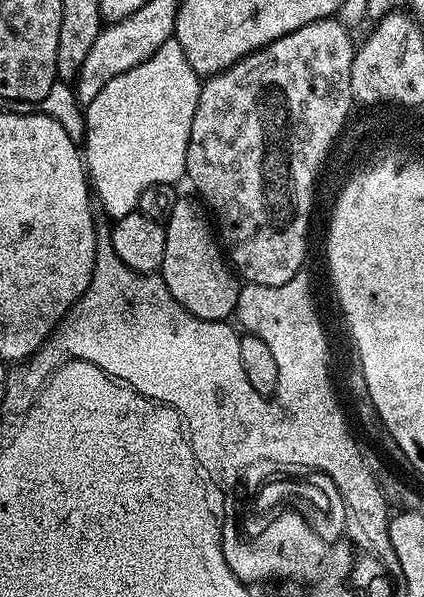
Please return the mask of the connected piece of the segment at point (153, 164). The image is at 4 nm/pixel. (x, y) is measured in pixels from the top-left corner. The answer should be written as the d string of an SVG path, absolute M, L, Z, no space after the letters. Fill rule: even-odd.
M174 38L166 40L155 54L145 58L133 70L125 70L125 74L117 74L93 98L93 102L85 105L87 120L83 117L84 109L75 97L75 89L70 83L56 82L53 90L45 94L41 101L41 110L49 118L61 122L65 126L65 134L75 141L81 141L81 151L93 189L94 199L111 215L112 221L120 220L125 214L136 211L139 207L141 193L148 186L157 184L180 183L187 174L187 147L189 146L189 130L193 126L193 114L197 110L197 98L201 78L193 70L189 58L185 58L185 50Z

